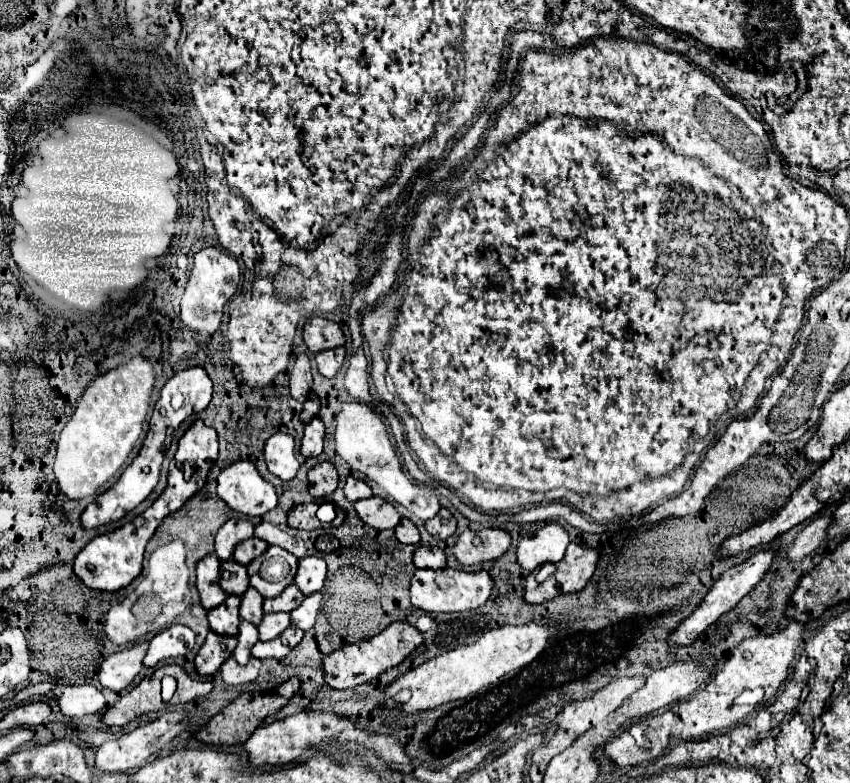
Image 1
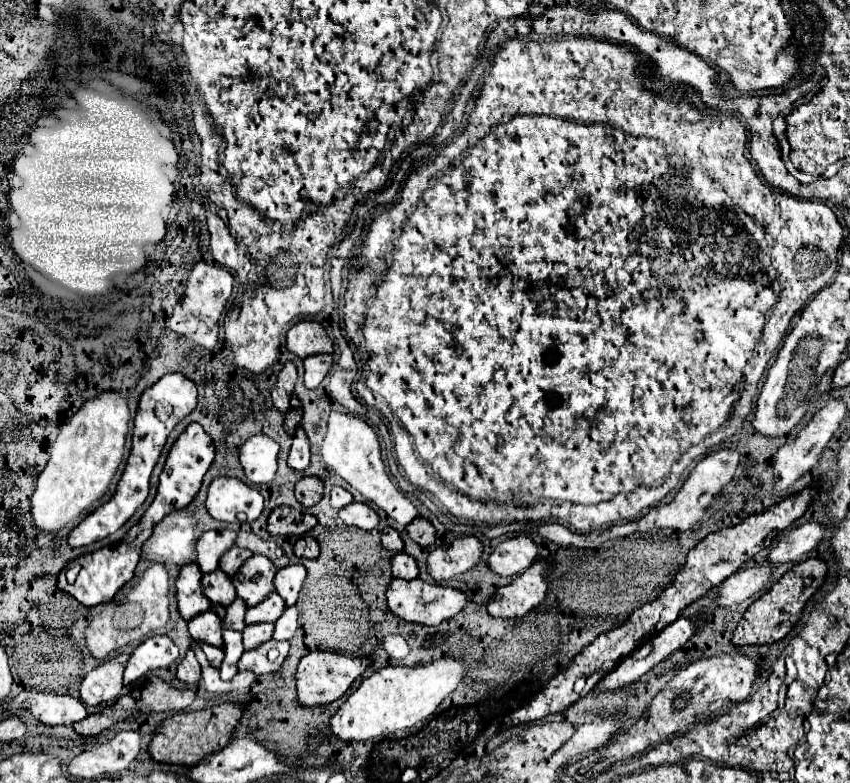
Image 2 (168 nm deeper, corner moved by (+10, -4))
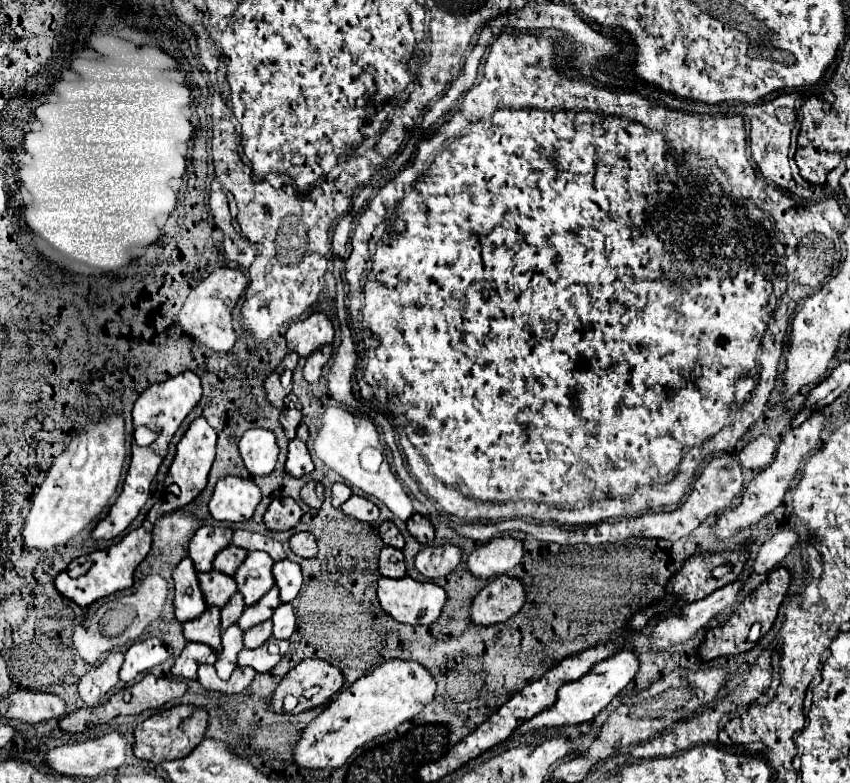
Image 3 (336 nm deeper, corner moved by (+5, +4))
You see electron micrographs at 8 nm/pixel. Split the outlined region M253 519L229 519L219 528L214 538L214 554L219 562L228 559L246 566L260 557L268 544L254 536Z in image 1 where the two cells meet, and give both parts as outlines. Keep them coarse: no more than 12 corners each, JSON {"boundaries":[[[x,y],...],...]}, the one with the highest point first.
{"boundaries":[[[229,519],[214,538],[219,562],[233,558],[241,541],[254,537],[253,519]],[[255,536],[237,544],[232,561],[243,566],[260,557],[267,548]]]}

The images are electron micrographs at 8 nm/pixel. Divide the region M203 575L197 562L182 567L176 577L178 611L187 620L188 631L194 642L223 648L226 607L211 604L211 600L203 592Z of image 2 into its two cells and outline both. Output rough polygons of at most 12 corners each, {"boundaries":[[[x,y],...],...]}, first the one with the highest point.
{"boundaries":[[[194,562],[176,577],[178,611],[187,622],[211,608]],[[226,607],[211,608],[188,621],[194,642],[223,648]]]}

